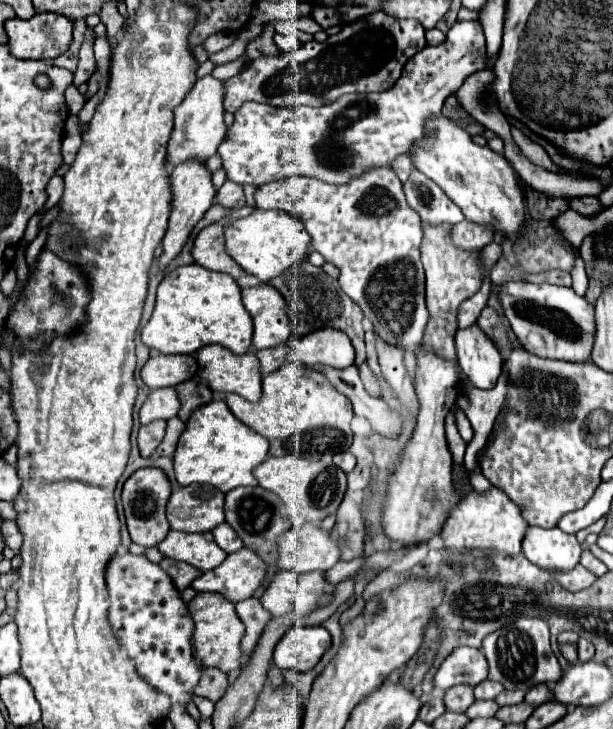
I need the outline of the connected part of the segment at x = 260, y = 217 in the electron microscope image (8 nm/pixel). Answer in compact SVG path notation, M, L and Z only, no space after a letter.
M256 208L250 216L240 218L226 228L226 250L246 272L258 276L262 282L270 282L276 274L284 274L284 270L310 256L312 238L304 230L304 224L290 214L284 214L284 210Z

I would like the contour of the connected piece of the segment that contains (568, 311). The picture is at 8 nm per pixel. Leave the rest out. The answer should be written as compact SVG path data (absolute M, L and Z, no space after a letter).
M506 282L498 292L504 316L510 322L518 342L524 350L556 360L590 362L592 346L596 340L596 316L594 306L578 296L572 288L552 284L530 284L530 282Z

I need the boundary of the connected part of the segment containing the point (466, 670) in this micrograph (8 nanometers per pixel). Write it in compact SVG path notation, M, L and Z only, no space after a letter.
M462 646L456 648L436 670L434 674L434 688L446 692L456 684L470 684L476 686L488 678L488 662L480 648Z

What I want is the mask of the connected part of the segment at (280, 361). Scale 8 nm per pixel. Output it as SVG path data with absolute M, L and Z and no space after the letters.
M282 344L282 346L274 346L274 348L266 348L266 350L260 350L256 352L258 360L260 360L260 370L262 374L270 374L270 372L276 372L280 366L286 364L286 356L288 356L288 346Z

